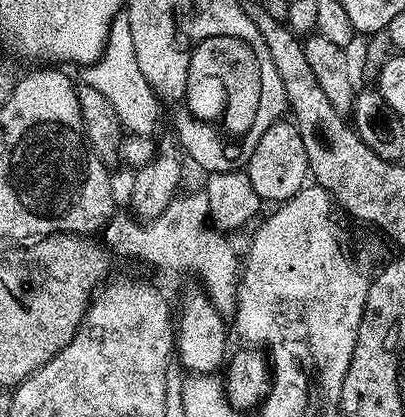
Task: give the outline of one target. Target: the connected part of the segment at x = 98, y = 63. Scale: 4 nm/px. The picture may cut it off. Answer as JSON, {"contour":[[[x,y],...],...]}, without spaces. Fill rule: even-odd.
{"contour":[[[125,18],[114,19],[103,53],[96,61],[88,64],[84,71],[84,86],[99,89],[99,93],[103,93],[103,97],[107,97],[107,101],[111,101],[111,109],[115,109],[122,128],[126,132],[134,135],[152,136],[154,134],[153,103],[155,104],[155,96],[153,87],[145,80],[139,69],[137,58],[133,52],[131,29]]]}

